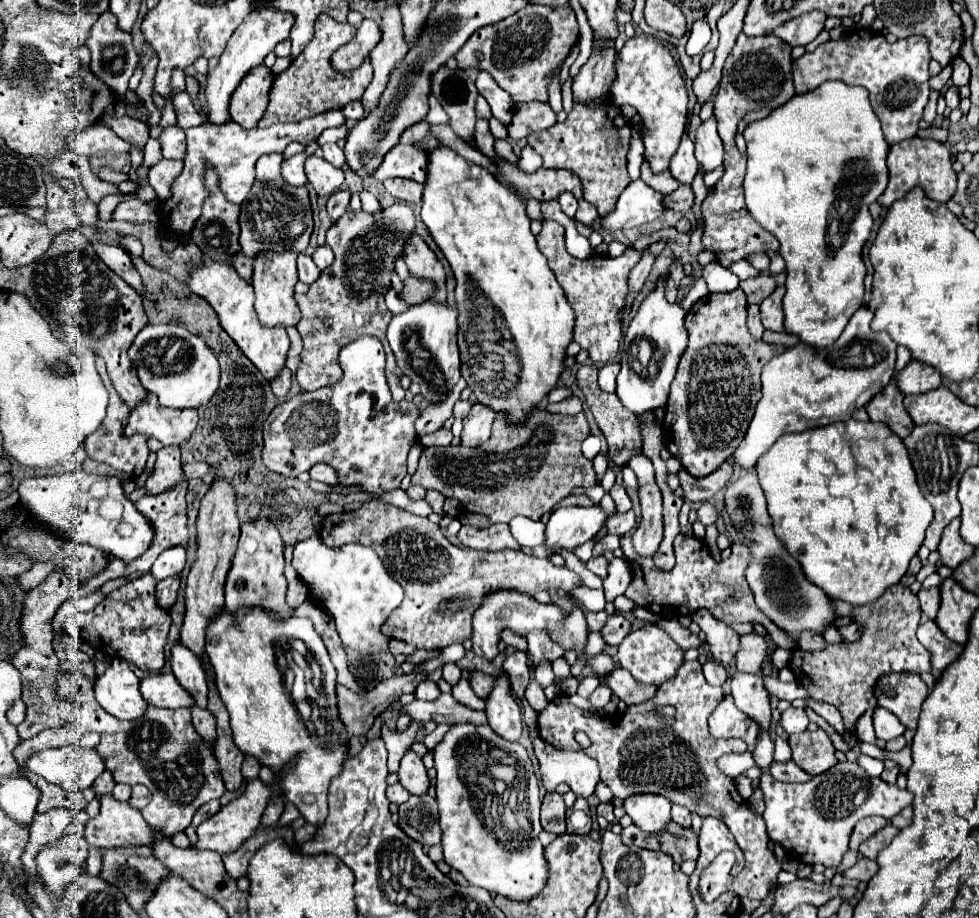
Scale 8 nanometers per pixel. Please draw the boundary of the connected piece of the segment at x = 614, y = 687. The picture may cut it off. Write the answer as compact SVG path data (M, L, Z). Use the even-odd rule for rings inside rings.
M624 668L612 670L604 680L604 686L608 686L626 704L642 704L652 700L652 696L656 694L656 688L652 688L650 684L636 682Z

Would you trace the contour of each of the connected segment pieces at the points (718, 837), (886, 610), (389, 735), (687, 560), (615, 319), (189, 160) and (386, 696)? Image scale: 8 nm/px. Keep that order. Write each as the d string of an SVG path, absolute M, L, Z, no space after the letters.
M704 818L698 846L700 846L700 856L698 856L696 870L694 870L696 876L700 876L700 872L724 850L730 850L736 854L736 864L730 871L732 876L736 876L740 872L740 868L744 868L744 854L740 852L734 836L728 832L726 824L716 818Z
M896 584L872 604L856 606L852 610L852 618L864 626L864 634L858 642L828 644L820 652L794 650L790 660L792 672L814 700L828 702L840 710L844 724L848 726L848 734L844 736L848 746L854 748L858 744L854 722L868 708L876 708L872 688L884 672L930 672L930 652L916 638L920 616L922 612L918 598L910 592L908 586Z
M412 720L410 726L404 732L398 730L389 730L385 724L382 726L381 738L386 742L386 750L388 750L388 770L390 772L398 772L398 764L402 760L402 756L408 752L410 744L416 738L416 732L422 728L422 722Z
M678 534L674 538L676 564L670 572L658 570L652 558L638 556L632 546L632 538L628 536L620 538L620 548L632 568L632 582L626 590L626 598L632 600L636 606L648 608L658 616L686 616L700 608L706 608L712 612L712 616L728 624L756 620L768 630L768 634L772 634L772 640L780 648L788 648L788 650L792 648L790 636L786 632L780 632L780 628L776 628L754 604L752 590L744 578L744 568L748 566L748 548L744 548L744 544L732 544L732 556L728 560L716 562L702 540L694 536Z
M544 220L542 230L536 236L538 250L548 258L550 270L556 274L560 286L566 292L570 306L576 312L576 328L574 328L574 342L578 342L584 350L588 350L590 360L594 364L604 364L614 360L620 352L620 342L624 336L620 310L626 304L628 296L628 276L630 270L638 264L640 252L630 248L620 258L610 256L592 256L588 260L578 260L568 254L564 246L564 228L554 220Z
M332 110L332 112L324 112L320 116L312 116L308 120L296 122L296 124L272 124L270 128L254 128L254 130L244 130L240 128L236 122L228 122L222 126L214 126L214 124L202 124L196 128L188 128L186 130L186 138L188 138L188 150L186 150L186 160L184 160L184 168L180 172L180 176L172 182L172 196L168 200L160 202L158 214L160 214L160 222L178 232L178 234L190 234L196 220L200 218L202 212L202 204L208 196L208 188L204 186L204 172L206 168L214 168L218 174L218 186L222 190L222 194L230 200L240 204L246 194L250 192L250 186L256 178L254 166L256 160L262 154L270 154L270 152L284 152L284 148L290 142L300 142L300 144L310 144L314 140L318 140L318 136L322 134L322 130L326 128L334 128L344 124L346 118L342 114L342 110Z
M416 666L412 674L392 676L388 680L382 680L374 690L364 694L356 694L346 686L338 686L340 718L348 734L364 736L372 728L378 714L382 714L402 694L412 694L416 686L426 678L428 676Z

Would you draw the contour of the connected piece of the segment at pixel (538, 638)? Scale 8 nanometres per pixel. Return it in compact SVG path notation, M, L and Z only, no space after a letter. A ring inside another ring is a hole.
M532 630L526 634L526 640L528 640L528 652L530 652L534 664L538 664L540 660L560 658L566 652L558 642L554 642L550 638L548 630Z

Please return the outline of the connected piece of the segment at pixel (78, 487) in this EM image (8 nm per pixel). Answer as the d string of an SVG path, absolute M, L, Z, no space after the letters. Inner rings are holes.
M62 472L42 478L26 478L18 486L18 494L20 506L30 510L36 520L68 532L68 536L76 542L112 552L124 562L132 562L136 556L142 556L152 542L152 526L144 520L144 516L140 516L140 512L136 512L136 506L126 500L120 478Z

